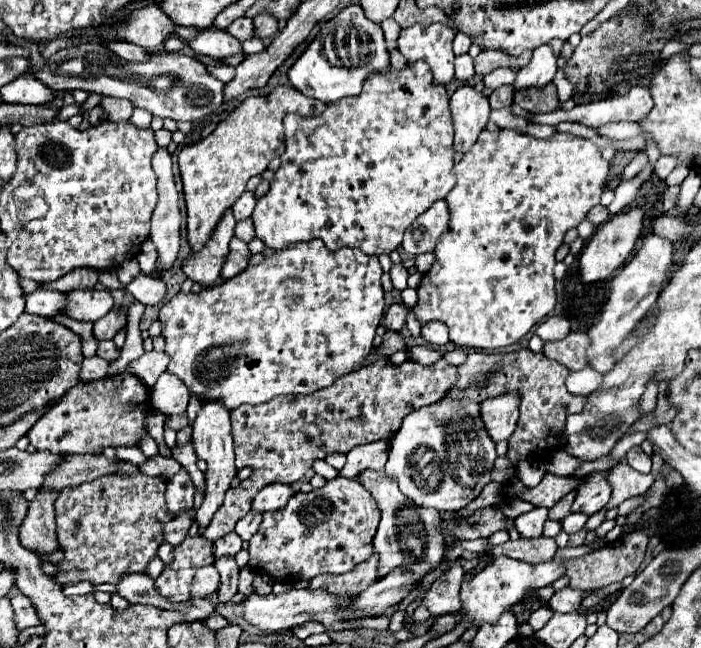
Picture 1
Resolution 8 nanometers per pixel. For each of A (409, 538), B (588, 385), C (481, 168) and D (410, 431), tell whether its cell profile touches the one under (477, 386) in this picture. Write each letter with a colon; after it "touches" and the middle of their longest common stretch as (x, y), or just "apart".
A: apart
B: touches (568, 391)
C: touches (498, 350)
D: touches (463, 399)

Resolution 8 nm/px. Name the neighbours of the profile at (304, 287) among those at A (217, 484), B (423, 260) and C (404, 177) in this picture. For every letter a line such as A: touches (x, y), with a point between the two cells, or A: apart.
A: touches (222, 404)
B: apart
C: touches (327, 248)

